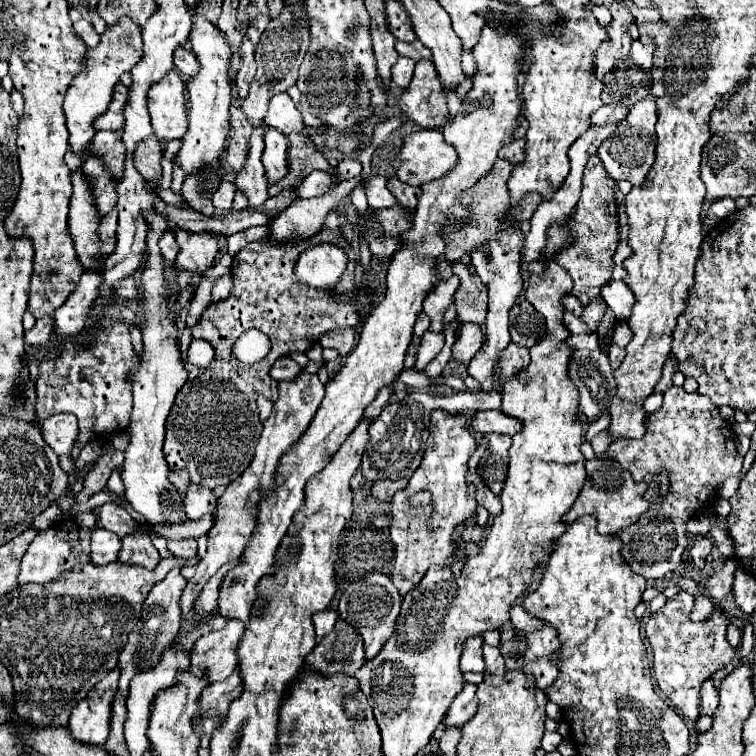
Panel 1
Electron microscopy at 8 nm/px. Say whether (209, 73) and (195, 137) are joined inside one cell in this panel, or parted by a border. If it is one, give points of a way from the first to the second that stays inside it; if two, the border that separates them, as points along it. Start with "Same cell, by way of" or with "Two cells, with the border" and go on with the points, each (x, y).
Same cell, by way of (202, 105)

